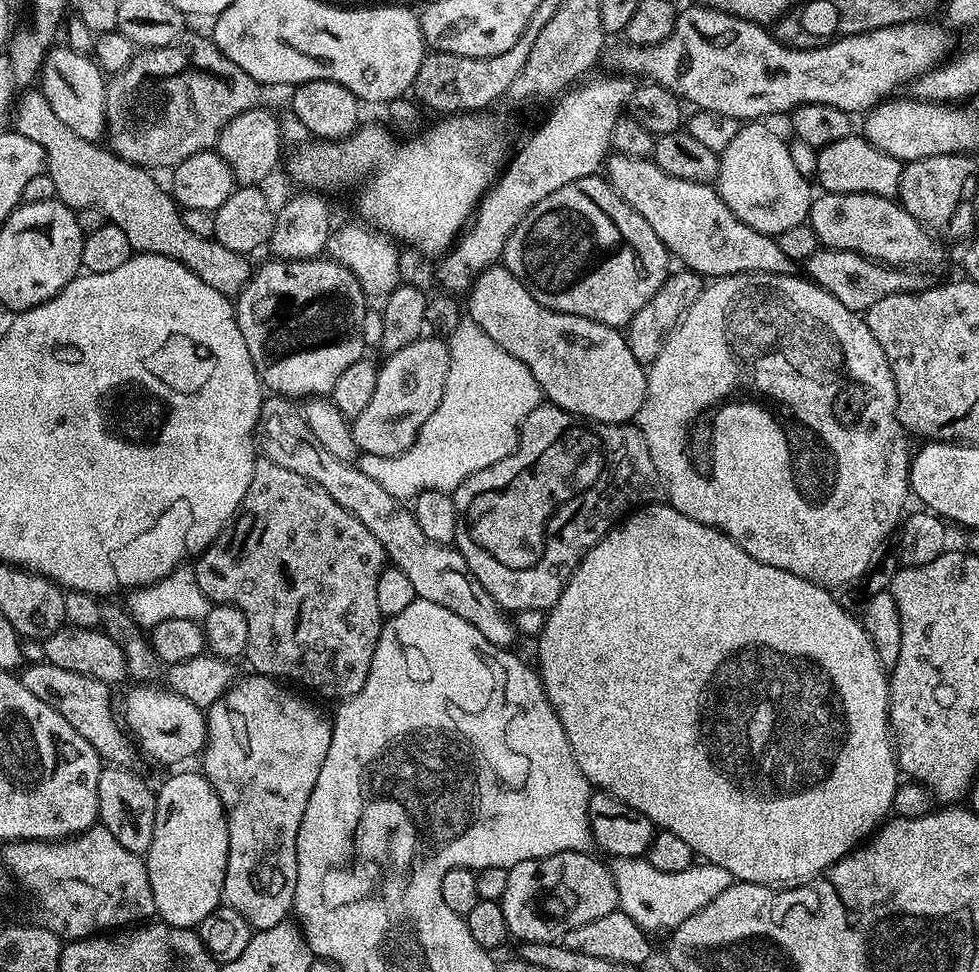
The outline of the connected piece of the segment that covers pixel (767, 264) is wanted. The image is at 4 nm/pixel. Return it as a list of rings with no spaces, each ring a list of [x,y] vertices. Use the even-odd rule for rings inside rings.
[[[612,154],[606,160],[606,179],[612,189],[623,198],[646,222],[650,222],[650,230],[658,234],[665,248],[673,257],[681,260],[685,269],[698,272],[705,278],[719,278],[721,276],[738,276],[742,272],[774,272],[782,276],[794,276],[798,272],[797,261],[786,258],[782,250],[776,245],[775,239],[766,233],[752,229],[744,221],[740,221],[730,210],[730,206],[721,198],[717,189],[710,184],[695,184],[686,182],[682,178],[674,178],[666,174],[656,165],[656,161],[649,158],[630,158],[619,154]]]

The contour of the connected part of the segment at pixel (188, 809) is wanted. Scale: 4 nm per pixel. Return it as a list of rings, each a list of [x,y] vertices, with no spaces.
[[[203,771],[180,772],[158,788],[154,842],[146,863],[156,916],[163,923],[195,929],[216,911],[228,865],[228,814]]]

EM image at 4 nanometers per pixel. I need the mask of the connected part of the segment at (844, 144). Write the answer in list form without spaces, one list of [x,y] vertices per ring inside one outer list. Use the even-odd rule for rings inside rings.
[[[853,134],[838,142],[830,142],[830,146],[819,149],[818,170],[815,183],[821,184],[824,192],[838,194],[874,194],[875,196],[895,197],[900,191],[900,179],[904,164],[898,158],[878,150],[863,135]]]

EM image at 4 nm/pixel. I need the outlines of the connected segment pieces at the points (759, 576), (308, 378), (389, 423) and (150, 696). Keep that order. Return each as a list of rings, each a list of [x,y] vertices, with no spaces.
[[[652,502],[636,511],[640,510],[641,512],[634,513],[624,525],[621,523],[619,526],[613,526],[572,569],[556,607],[547,613],[545,626],[535,641],[535,644],[537,643],[536,656],[540,659],[540,668],[538,667],[540,682],[544,686],[545,694],[548,695],[550,706],[562,722],[562,730],[566,730],[566,738],[570,742],[572,753],[582,774],[588,779],[589,785],[607,792],[608,795],[616,797],[623,804],[628,804],[634,810],[646,814],[646,818],[650,818],[657,829],[678,834],[678,838],[682,838],[682,842],[686,842],[686,846],[690,846],[701,861],[717,864],[730,870],[730,874],[737,881],[745,884],[792,886],[797,882],[807,882],[827,873],[832,865],[838,863],[842,857],[849,855],[857,846],[865,843],[870,834],[875,833],[880,825],[889,819],[898,787],[898,779],[896,780],[898,765],[894,751],[894,737],[888,723],[888,681],[890,676],[883,662],[880,661],[872,645],[872,640],[868,637],[868,631],[853,613],[840,605],[839,599],[829,589],[814,584],[810,580],[803,580],[800,576],[790,574],[781,568],[758,562],[750,554],[746,554],[746,550],[739,548],[723,532],[708,528],[705,524],[699,524],[696,520],[682,515],[677,508],[672,507],[671,503]]]
[[[268,258],[257,272],[255,269],[251,273],[248,283],[234,300],[236,321],[242,330],[242,338],[246,338],[246,350],[250,350],[261,385],[269,393],[285,398],[327,397],[334,382],[338,382],[342,375],[342,370],[365,359],[364,336],[360,333],[360,327],[364,324],[364,303],[364,291],[360,289],[354,274],[334,259]]]
[[[421,336],[386,359],[377,369],[370,403],[353,417],[351,427],[359,451],[375,456],[398,456],[413,444],[430,414],[440,405],[449,374],[448,344],[443,337]]]
[[[132,686],[124,696],[122,720],[127,731],[140,739],[140,748],[156,764],[180,764],[191,756],[199,757],[208,743],[208,722],[205,713],[194,702],[186,702],[167,687]]]

